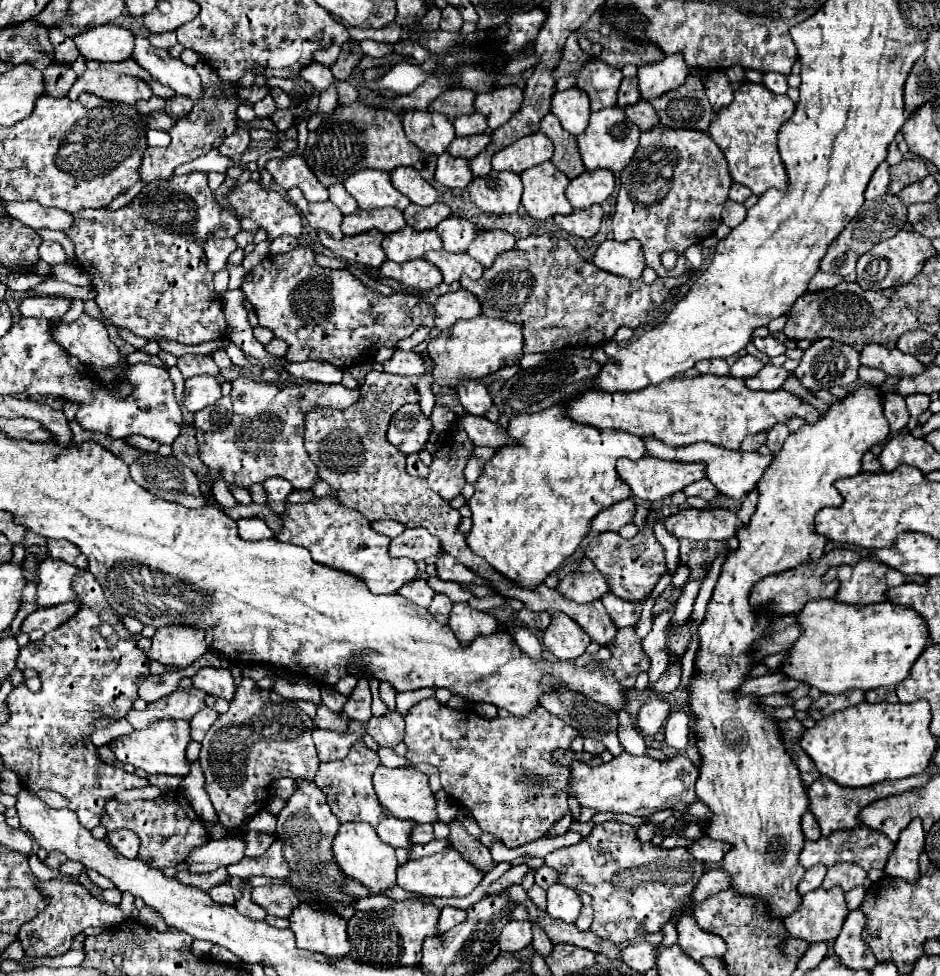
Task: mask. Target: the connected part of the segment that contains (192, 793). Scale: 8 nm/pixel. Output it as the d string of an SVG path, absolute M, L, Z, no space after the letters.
M199 760L192 765L190 773L182 779L180 783L180 789L182 793L188 797L188 801L192 803L196 815L204 821L204 823L210 823L210 825L216 825L219 819L216 817L216 811L204 791L204 774L200 771Z

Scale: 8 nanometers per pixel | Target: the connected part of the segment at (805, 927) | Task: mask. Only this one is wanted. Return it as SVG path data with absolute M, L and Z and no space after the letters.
M832 887L830 891L816 889L816 891L810 891L802 897L800 907L792 915L788 915L788 919L784 919L784 927L788 929L788 933L792 937L804 939L808 943L834 941L846 921L846 915L848 915L848 907L844 901L844 891L840 887Z

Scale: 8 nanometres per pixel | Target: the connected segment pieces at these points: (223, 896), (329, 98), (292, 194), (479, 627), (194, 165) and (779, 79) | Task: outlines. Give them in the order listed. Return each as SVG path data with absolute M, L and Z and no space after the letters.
M224 883L224 885L218 885L218 887L212 887L210 891L208 891L208 895L216 901L216 903L234 903L234 895L232 895L232 887L228 885L228 883Z
M328 87L320 93L320 107L318 113L328 113L338 105L338 95L336 95L336 87Z
M288 189L288 199L302 211L302 215L306 217L306 221L312 229L322 229L322 231L330 233L334 239L344 237L344 233L340 231L342 213L336 205L332 205L330 201L310 203L304 199L300 189Z
M454 603L450 621L448 625L452 627L454 635L462 645L468 645L480 635L490 635L492 631L498 629L498 621L482 611L472 609L468 603Z
M212 149L204 157L188 163L188 167L190 167L188 171L204 171L204 173L220 171L220 173L224 173L230 165L232 165L232 159L230 157L220 157L220 153L216 149Z
M764 73L764 81L762 83L774 93L786 93L786 89L788 89L786 75L782 75L782 73Z

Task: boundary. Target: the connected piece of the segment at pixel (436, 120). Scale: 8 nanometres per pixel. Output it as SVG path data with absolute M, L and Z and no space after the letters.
M408 111L402 115L406 137L426 153L440 155L446 151L450 141L456 137L454 127L442 113L430 111Z

